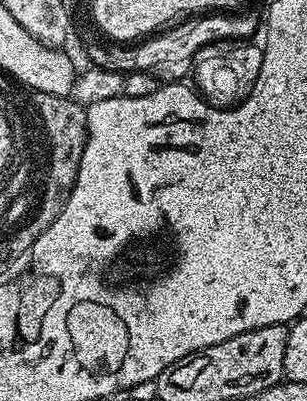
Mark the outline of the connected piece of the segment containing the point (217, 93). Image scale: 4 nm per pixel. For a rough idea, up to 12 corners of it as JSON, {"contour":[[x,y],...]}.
{"contour":[[264,39],[196,51],[193,84],[227,112],[251,101]]}

